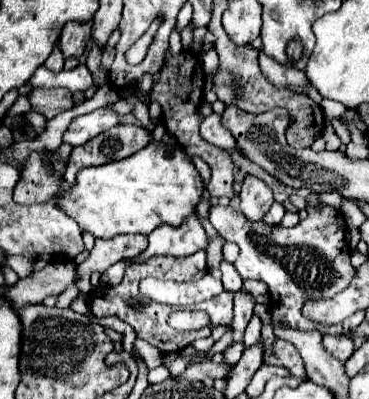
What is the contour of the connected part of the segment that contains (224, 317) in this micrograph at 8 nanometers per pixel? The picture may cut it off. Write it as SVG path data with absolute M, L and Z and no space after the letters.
M223 291L221 295L215 297L215 301L203 301L197 307L201 311L205 311L213 319L211 325L229 323L231 321L231 313L233 313L233 297L235 297L233 291Z

